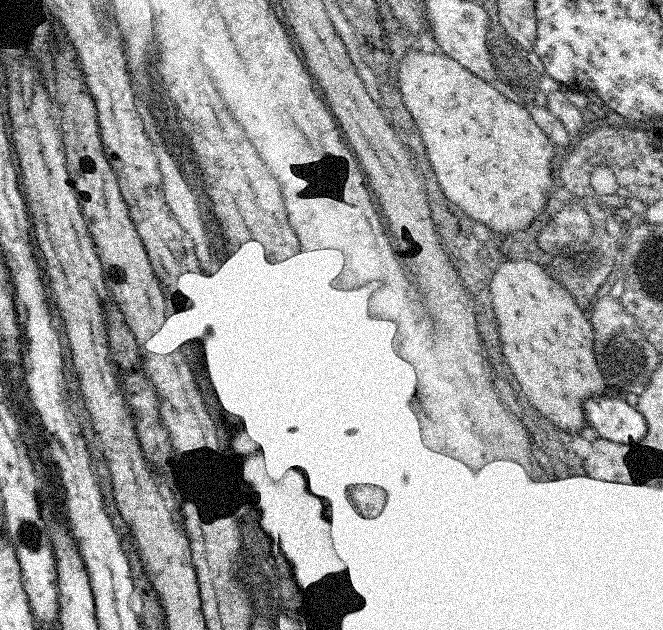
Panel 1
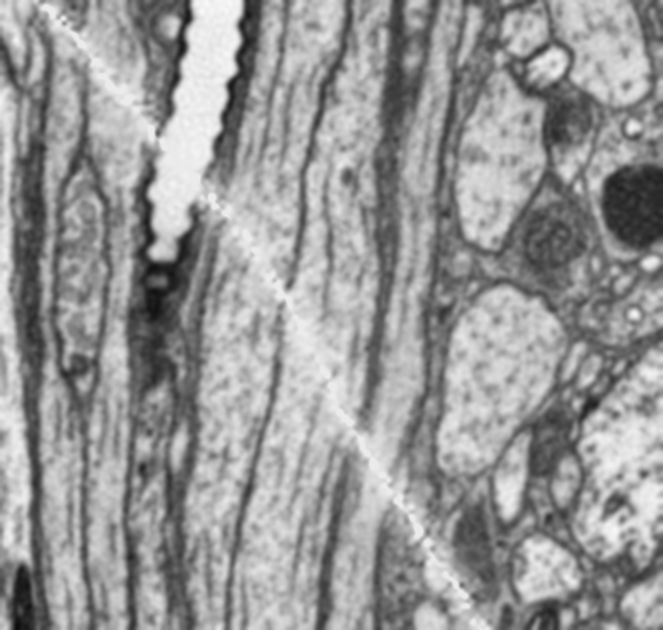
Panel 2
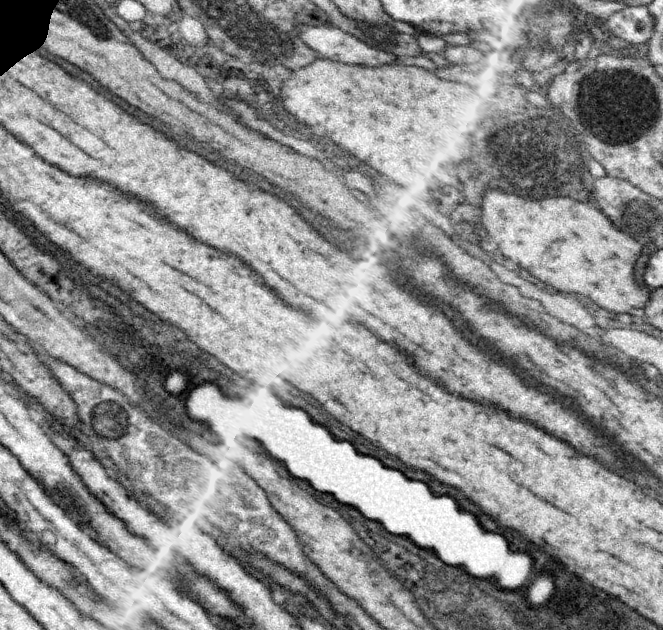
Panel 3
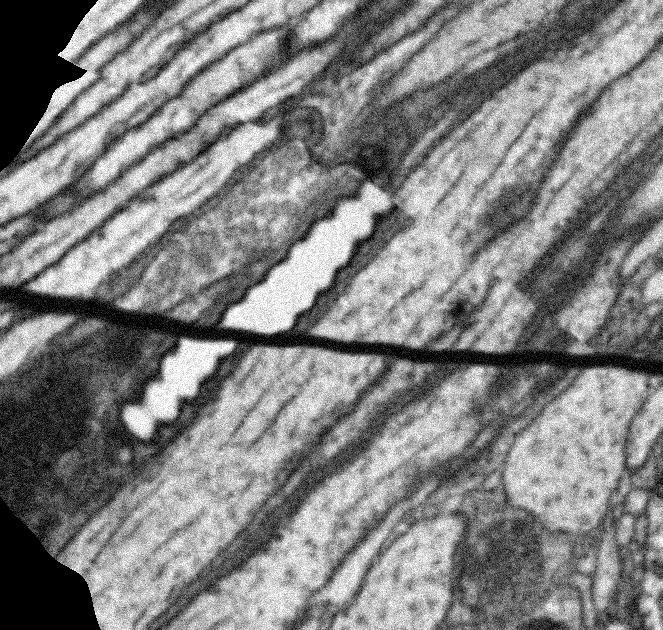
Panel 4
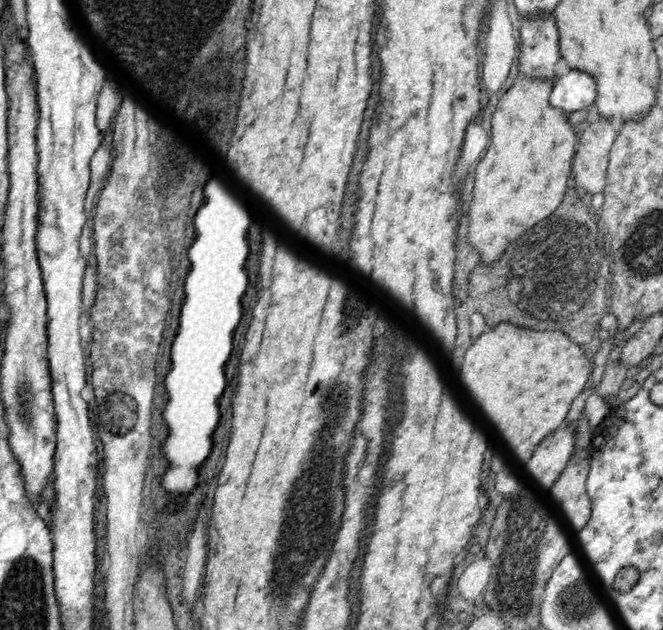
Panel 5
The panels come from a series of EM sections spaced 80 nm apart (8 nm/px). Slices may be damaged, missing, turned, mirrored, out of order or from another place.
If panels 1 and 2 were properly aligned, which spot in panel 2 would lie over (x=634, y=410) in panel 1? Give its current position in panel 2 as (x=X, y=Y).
(x=564, y=78)

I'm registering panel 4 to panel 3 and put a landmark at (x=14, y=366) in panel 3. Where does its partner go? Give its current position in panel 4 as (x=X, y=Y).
(x=372, y=43)

